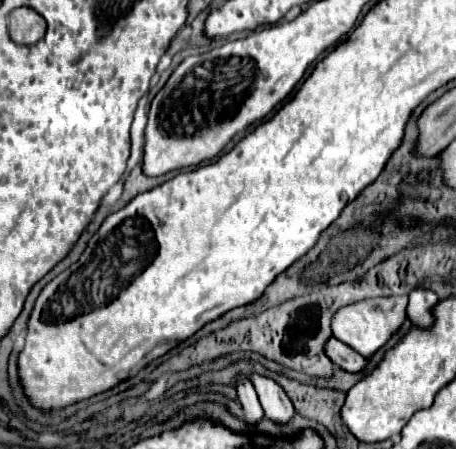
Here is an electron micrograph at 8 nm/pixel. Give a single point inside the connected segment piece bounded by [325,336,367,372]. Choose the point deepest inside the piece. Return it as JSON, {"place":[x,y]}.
{"place":[340,354]}

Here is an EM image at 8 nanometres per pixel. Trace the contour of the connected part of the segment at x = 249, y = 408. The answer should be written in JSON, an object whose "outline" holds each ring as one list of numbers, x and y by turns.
{"outline":[[237,374,235,386,237,386,237,398,241,400,241,404,243,404,245,412,247,412,247,414,245,414,247,422,249,422,251,426,257,424,257,422,261,420,261,416,263,416,263,408,261,408,261,404,259,404,259,398,257,398,257,392,255,392,253,384,251,384,243,374]]}

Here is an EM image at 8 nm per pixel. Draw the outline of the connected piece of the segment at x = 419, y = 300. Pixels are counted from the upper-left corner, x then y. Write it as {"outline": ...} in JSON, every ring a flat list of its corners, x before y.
{"outline":[[413,288,409,292,409,306,407,306,407,316,413,324,419,326,429,326,431,324,431,306,437,302,439,298,435,296,435,292,431,292,429,288]]}

